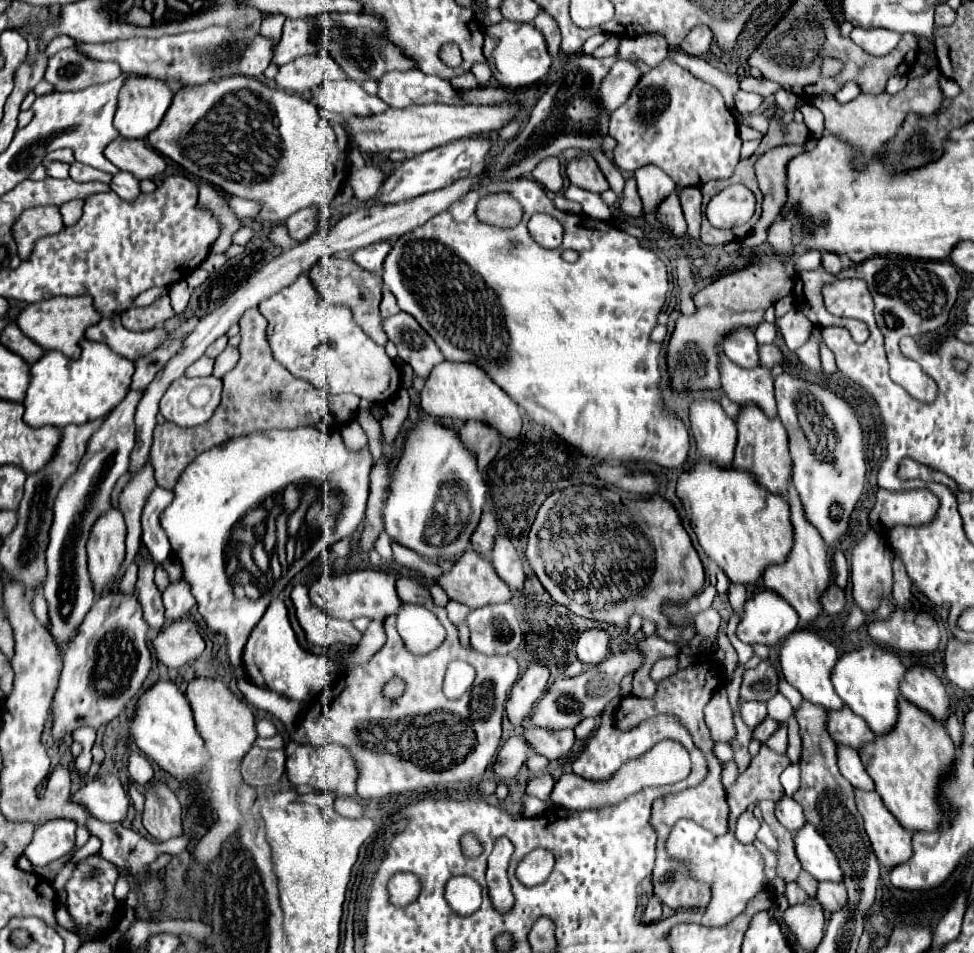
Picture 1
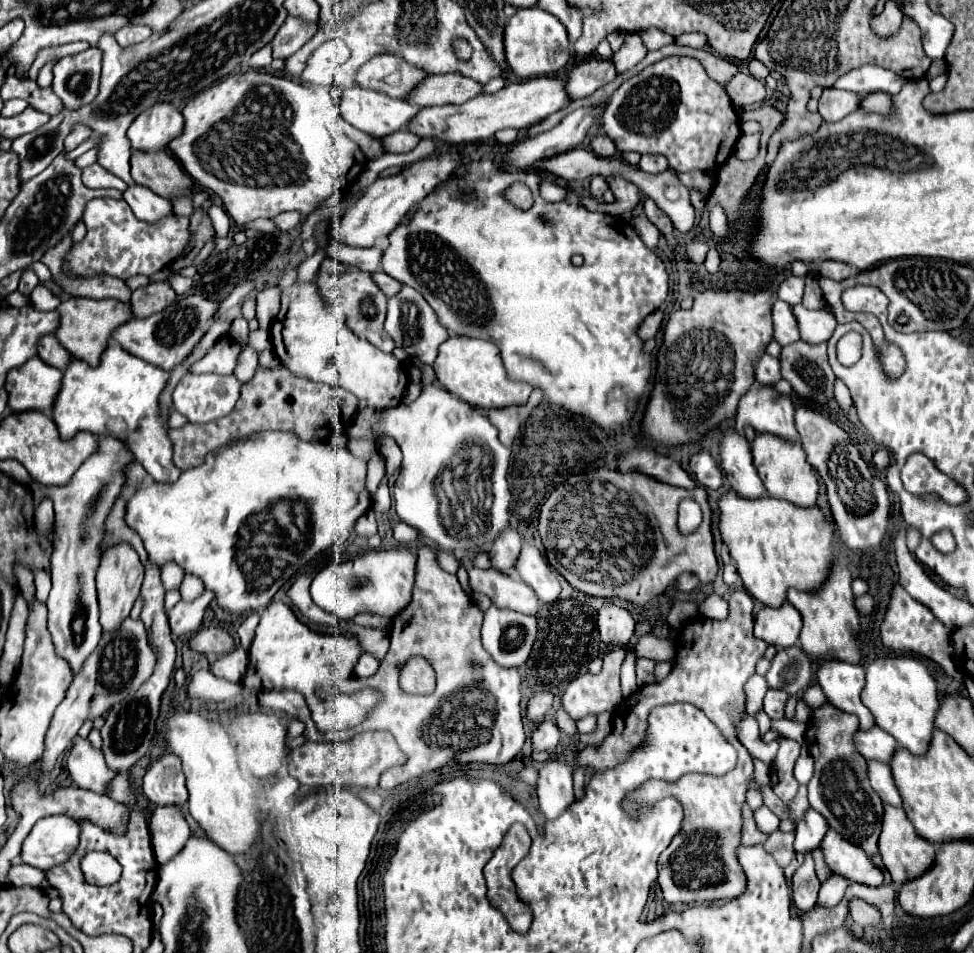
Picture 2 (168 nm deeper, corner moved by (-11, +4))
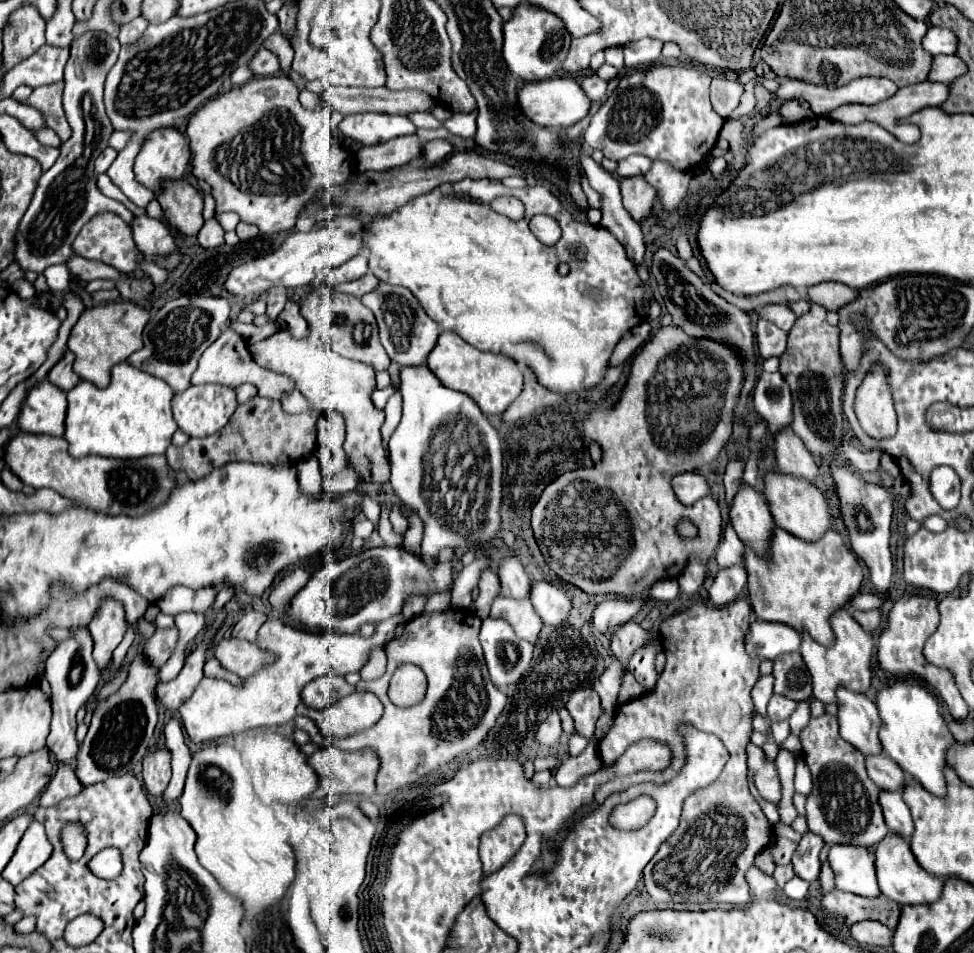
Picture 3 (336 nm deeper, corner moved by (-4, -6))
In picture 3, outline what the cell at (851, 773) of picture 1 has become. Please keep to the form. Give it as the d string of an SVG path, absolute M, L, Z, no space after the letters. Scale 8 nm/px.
M880 791L878 803L884 811L884 821L886 821L888 829L894 833L900 833L902 837L910 837L914 825L912 825L908 807L902 801L900 791Z

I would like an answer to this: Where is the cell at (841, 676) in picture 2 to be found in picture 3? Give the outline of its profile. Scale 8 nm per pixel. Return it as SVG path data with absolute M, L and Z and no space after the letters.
M838 687L838 725L840 735L848 743L852 743L864 755L880 753L878 727L880 717L876 705L862 693L850 691L846 687Z

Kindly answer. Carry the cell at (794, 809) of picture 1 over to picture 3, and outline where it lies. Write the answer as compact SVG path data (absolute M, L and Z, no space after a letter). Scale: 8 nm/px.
M812 831L802 835L802 841L798 843L794 857L792 857L792 865L794 865L794 873L800 879L806 881L816 881L818 873L820 873L820 851L824 847L824 839Z

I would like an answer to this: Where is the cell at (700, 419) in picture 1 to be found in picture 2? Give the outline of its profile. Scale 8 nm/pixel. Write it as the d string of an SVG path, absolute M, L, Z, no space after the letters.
M735 429L727 431L721 443L721 469L733 491L743 499L761 499L767 495L761 477L753 465L751 445Z

